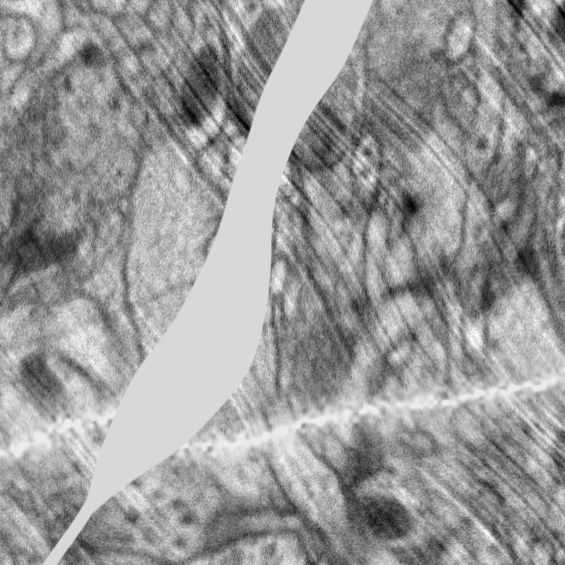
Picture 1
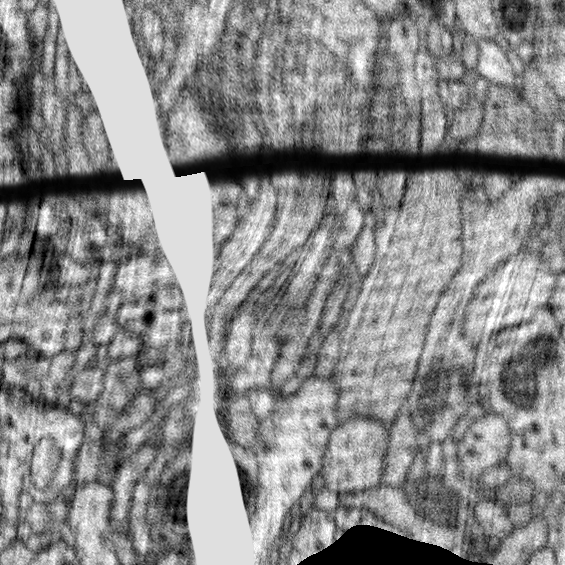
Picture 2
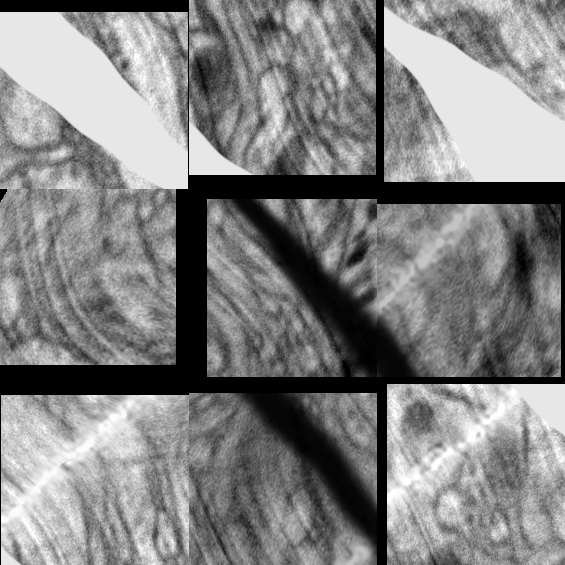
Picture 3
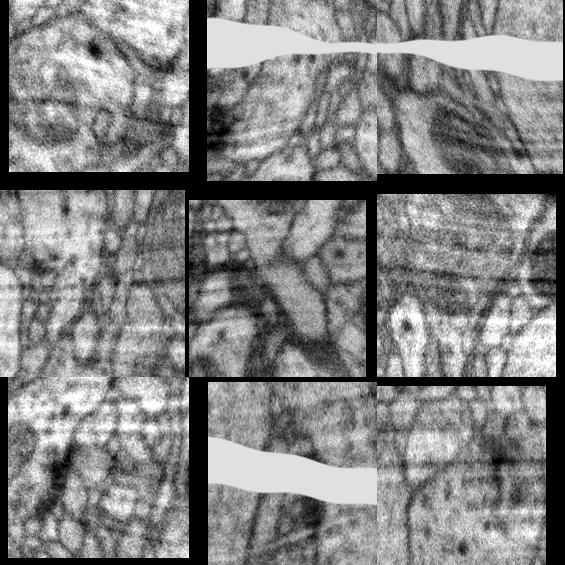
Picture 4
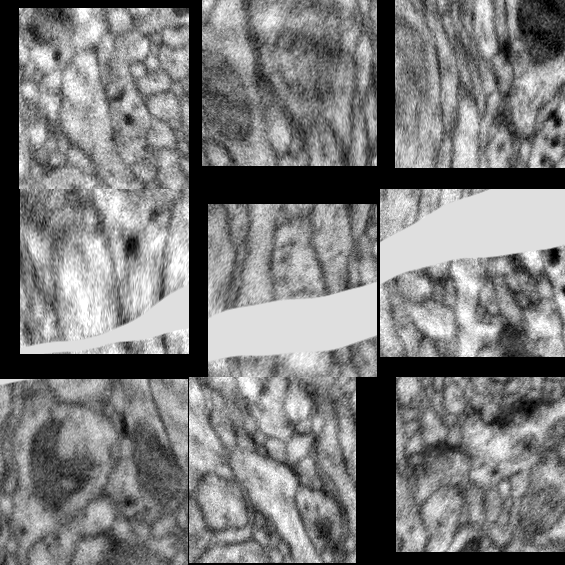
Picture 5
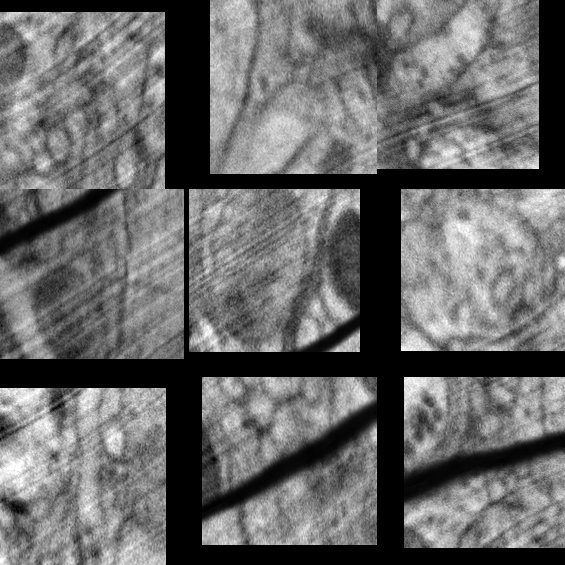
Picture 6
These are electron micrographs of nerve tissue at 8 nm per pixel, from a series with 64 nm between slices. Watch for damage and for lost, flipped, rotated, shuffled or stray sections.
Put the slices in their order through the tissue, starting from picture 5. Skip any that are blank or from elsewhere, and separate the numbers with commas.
5, 3, 2, 1, 6, 4

